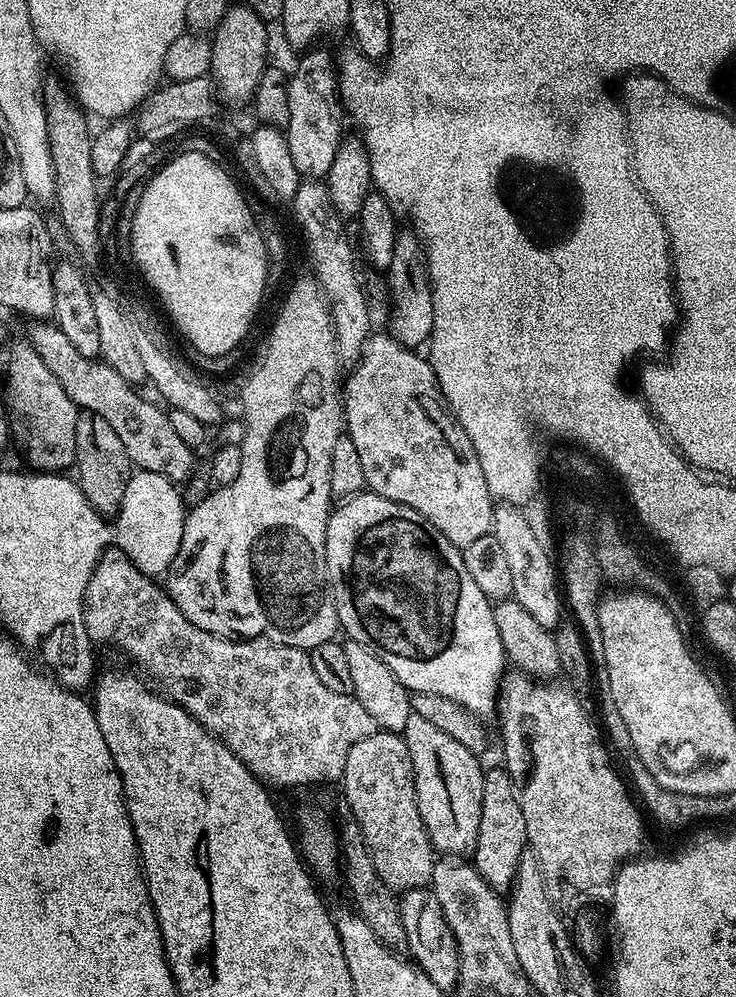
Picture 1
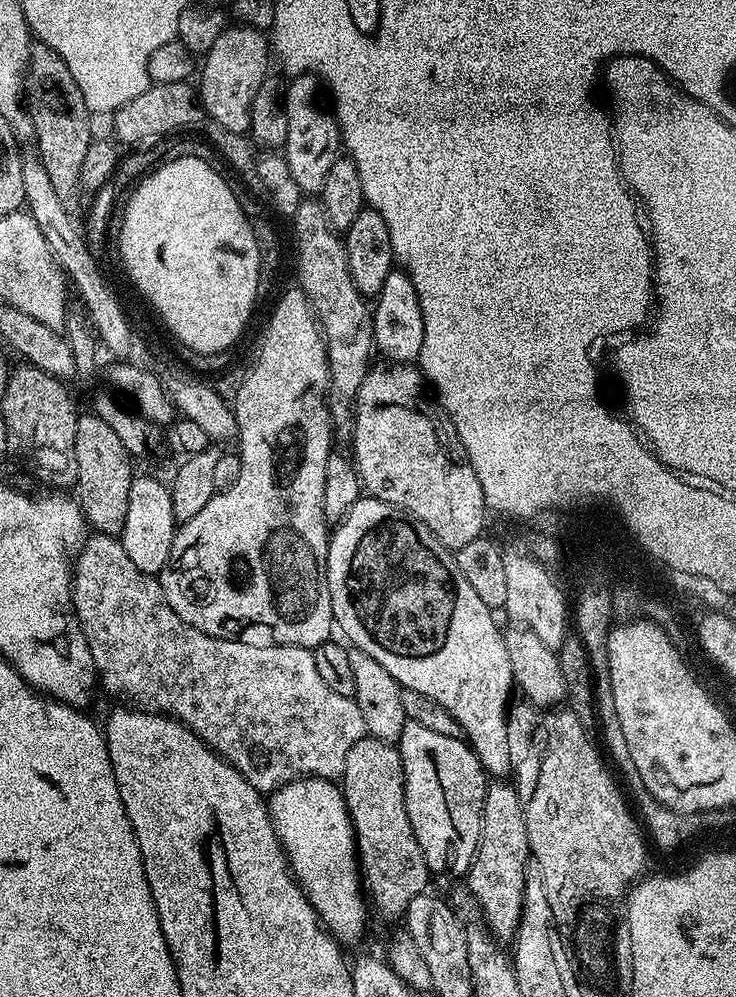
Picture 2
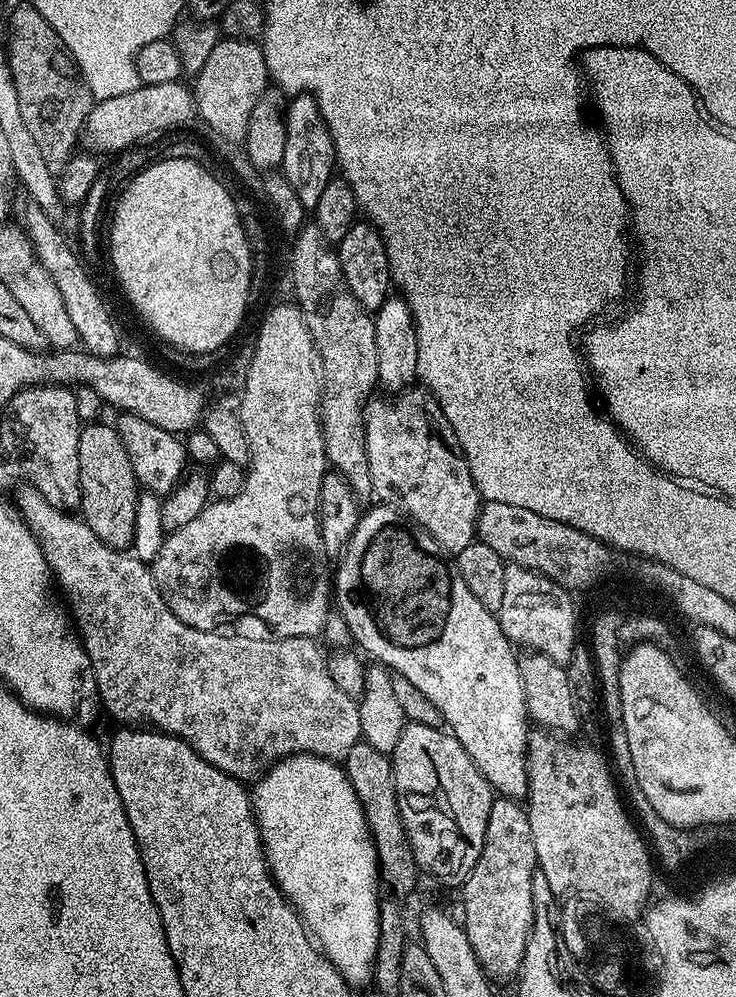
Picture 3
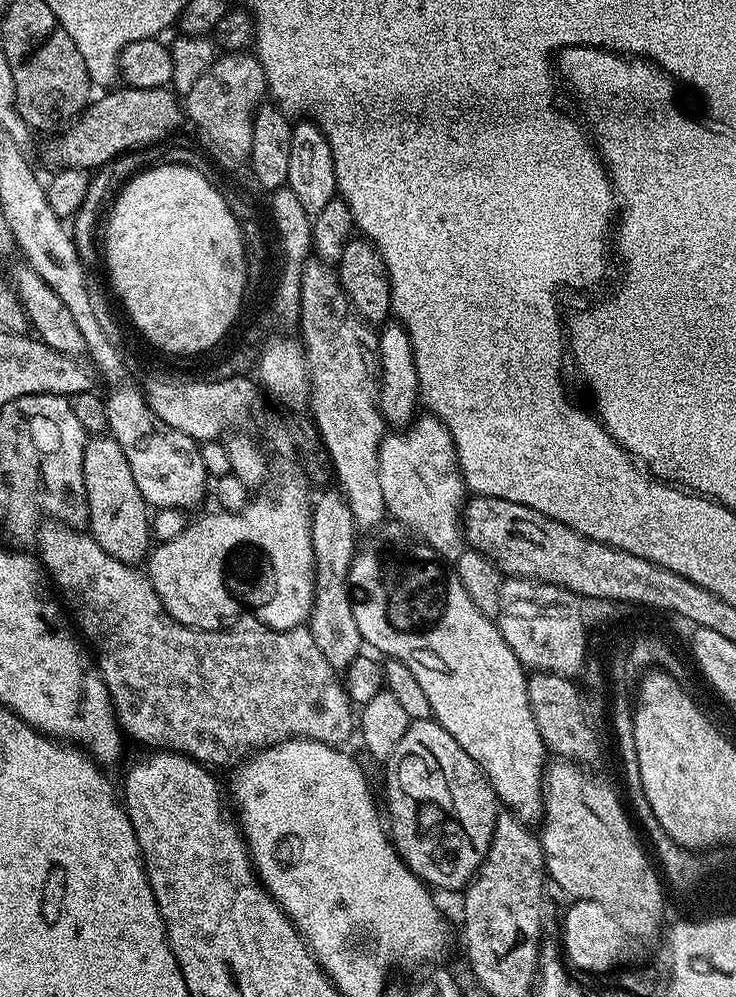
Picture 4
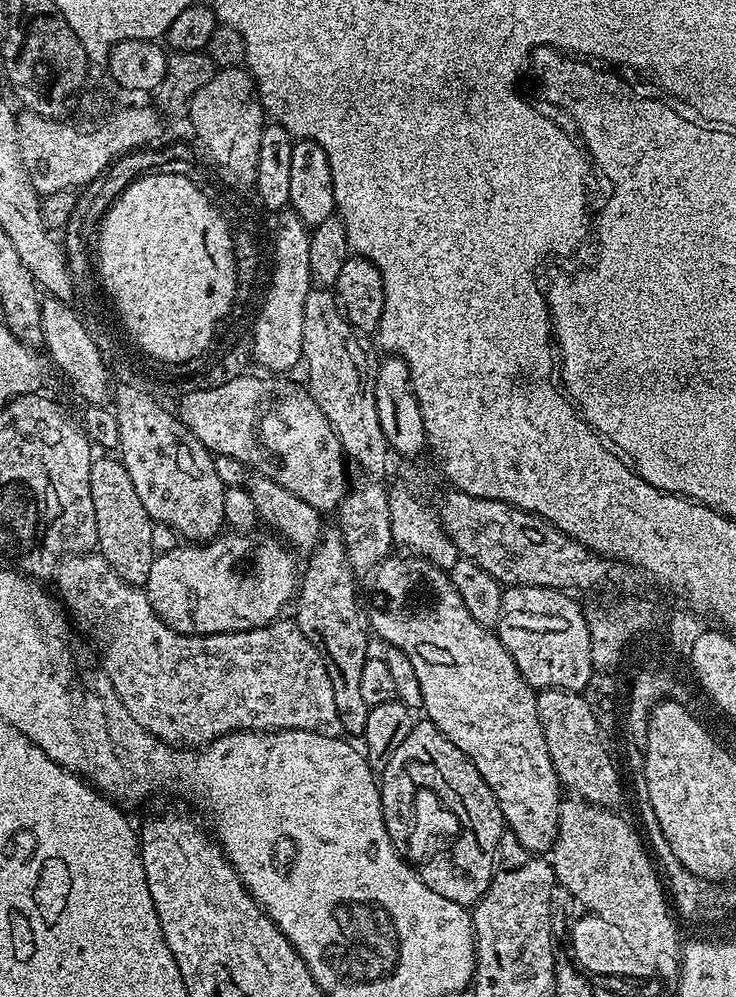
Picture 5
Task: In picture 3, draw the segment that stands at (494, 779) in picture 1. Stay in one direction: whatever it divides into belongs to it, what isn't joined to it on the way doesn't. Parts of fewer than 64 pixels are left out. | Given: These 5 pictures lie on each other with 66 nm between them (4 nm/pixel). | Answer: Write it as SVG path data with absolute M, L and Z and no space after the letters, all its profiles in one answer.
M516 798L493 799L490 818L486 818L482 852L462 885L464 932L489 977L511 981L520 971L536 913L532 878L537 872L534 834L530 834L527 807Z

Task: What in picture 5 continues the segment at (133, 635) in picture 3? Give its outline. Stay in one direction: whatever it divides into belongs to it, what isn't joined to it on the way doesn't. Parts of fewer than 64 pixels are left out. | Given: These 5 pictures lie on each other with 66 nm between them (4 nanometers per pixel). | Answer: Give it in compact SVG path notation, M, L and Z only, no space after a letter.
M77 554L63 557L56 566L55 580L56 588L60 591L59 599L70 617L71 623L90 641L91 647L98 657L99 667L104 669L106 678L110 678L110 686L114 686L114 694L118 694L118 698L122 698L122 706L126 706L126 714L130 714L130 718L134 718L134 722L138 722L138 726L142 726L142 730L146 730L151 736L157 736L158 739L165 740L167 744L173 746L199 750L204 745L215 742L218 737L231 732L306 730L307 732L317 732L323 736L340 736L344 732L342 722L338 718L338 706L334 706L334 686L326 657L314 642L310 642L310 638L306 638L306 634L302 634L300 627L291 619L277 618L272 623L265 624L263 628L247 628L245 632L219 632L209 636L187 636L166 626L166 622L162 622L158 618L154 606L150 606L147 591L143 587L127 584L122 578L118 578L115 570L99 554Z

